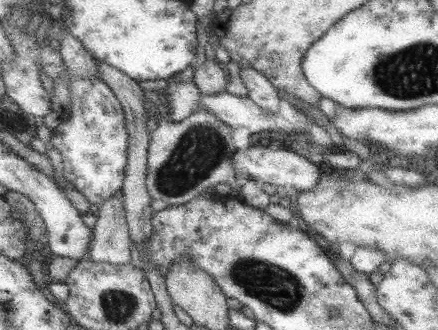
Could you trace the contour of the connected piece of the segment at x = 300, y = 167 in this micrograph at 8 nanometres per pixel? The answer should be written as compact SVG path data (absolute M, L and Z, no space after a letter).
M251 145L244 150L238 148L232 155L232 163L237 172L245 170L251 174L253 180L257 180L261 184L271 183L277 187L292 186L299 192L315 189L325 170L324 165L309 161L309 158L301 155L295 147L283 149L283 147Z

